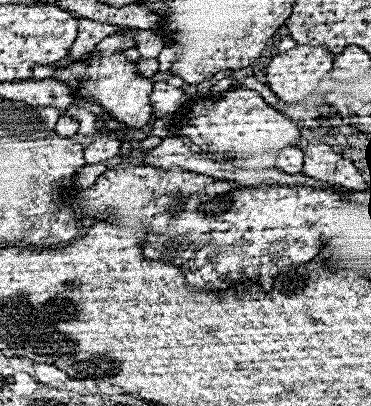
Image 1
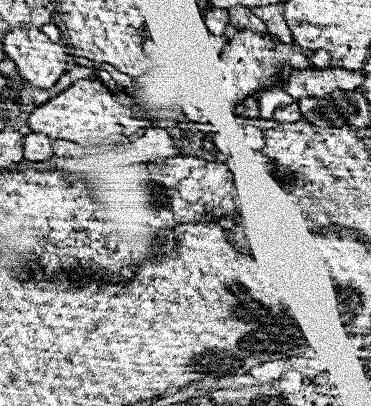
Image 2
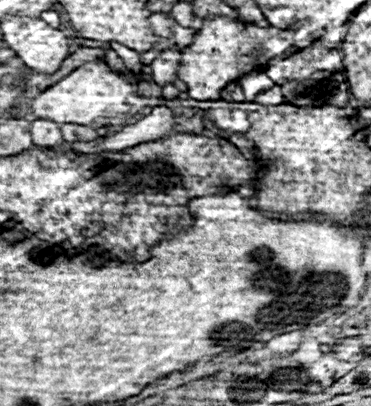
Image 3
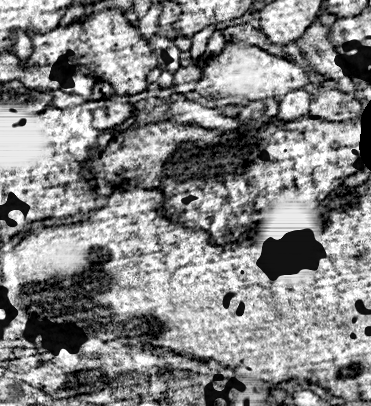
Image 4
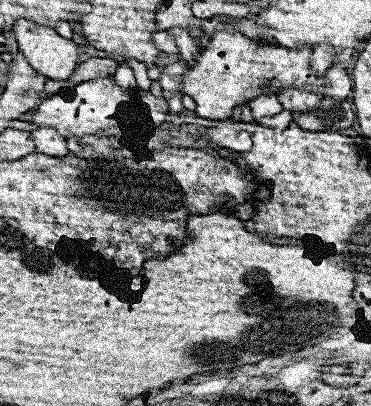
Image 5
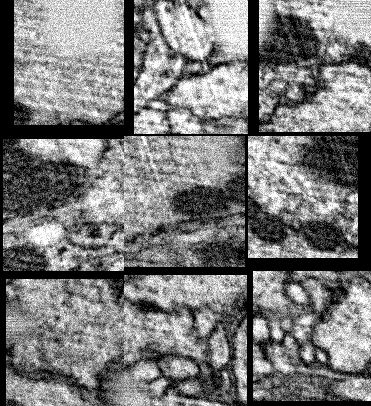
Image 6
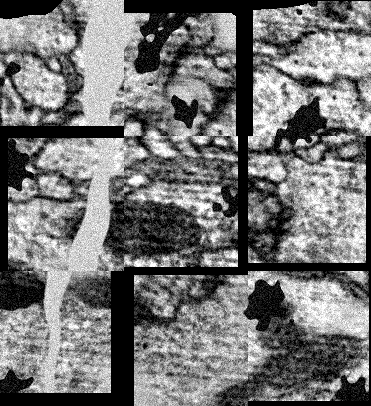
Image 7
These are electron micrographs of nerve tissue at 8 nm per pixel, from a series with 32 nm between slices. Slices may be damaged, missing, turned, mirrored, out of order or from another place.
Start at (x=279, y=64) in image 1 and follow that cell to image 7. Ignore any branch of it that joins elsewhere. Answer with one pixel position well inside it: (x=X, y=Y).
(x=36, y=82)

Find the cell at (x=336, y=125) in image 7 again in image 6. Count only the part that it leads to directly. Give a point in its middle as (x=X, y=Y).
(x=363, y=325)

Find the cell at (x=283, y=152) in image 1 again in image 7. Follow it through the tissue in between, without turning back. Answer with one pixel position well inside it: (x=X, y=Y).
(x=54, y=186)

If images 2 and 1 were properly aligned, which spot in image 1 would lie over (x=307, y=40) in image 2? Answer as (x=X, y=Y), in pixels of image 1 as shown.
(x=52, y=53)

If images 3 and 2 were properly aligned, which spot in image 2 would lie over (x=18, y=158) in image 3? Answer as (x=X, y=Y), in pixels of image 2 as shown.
(x=7, y=172)

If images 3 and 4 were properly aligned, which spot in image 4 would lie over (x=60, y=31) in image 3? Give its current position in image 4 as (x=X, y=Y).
(x=265, y=5)

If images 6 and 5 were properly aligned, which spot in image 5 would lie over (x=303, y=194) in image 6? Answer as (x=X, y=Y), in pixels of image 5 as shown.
(x=70, y=224)

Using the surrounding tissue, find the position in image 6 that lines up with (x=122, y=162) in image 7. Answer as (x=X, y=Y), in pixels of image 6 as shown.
(x=237, y=101)

